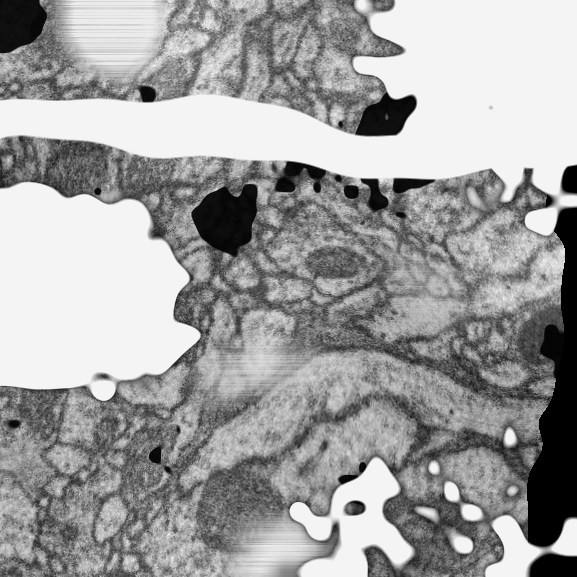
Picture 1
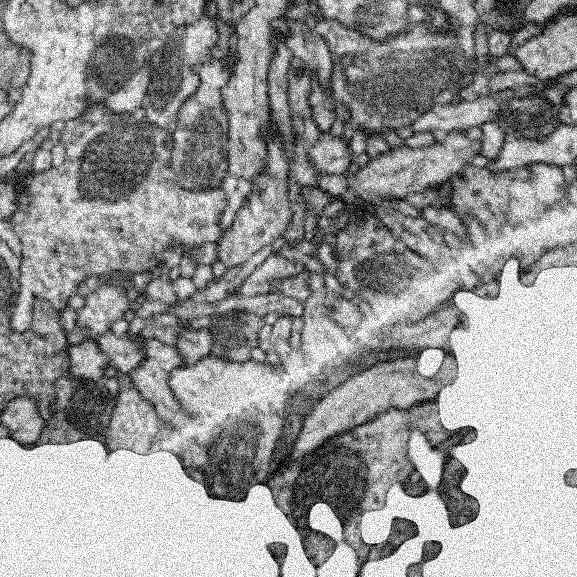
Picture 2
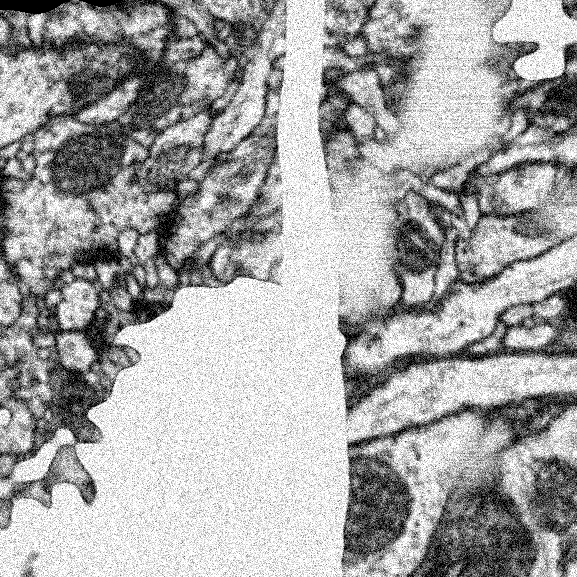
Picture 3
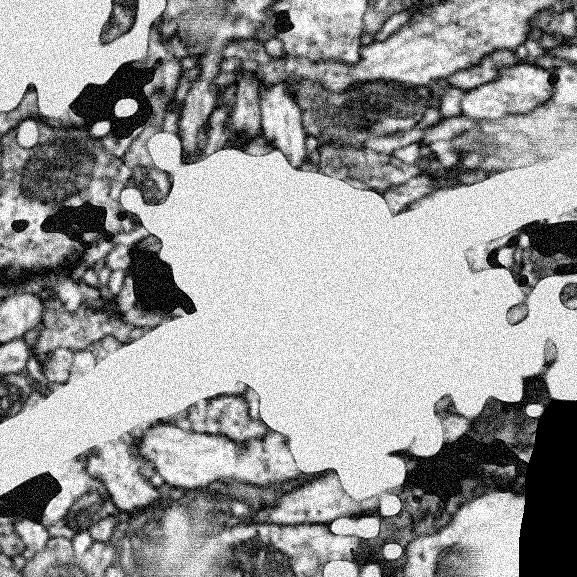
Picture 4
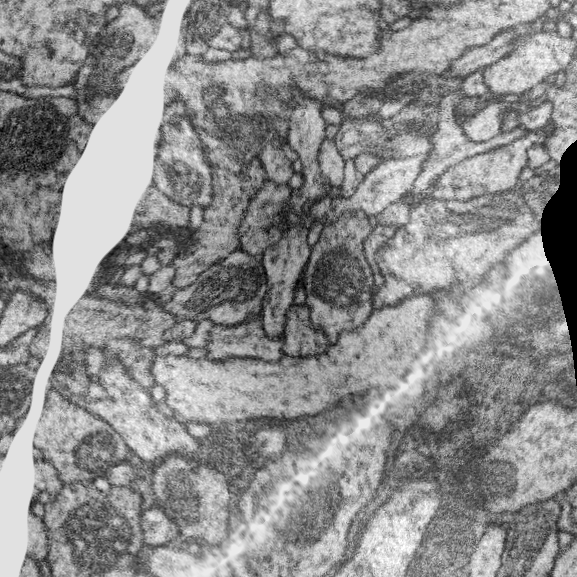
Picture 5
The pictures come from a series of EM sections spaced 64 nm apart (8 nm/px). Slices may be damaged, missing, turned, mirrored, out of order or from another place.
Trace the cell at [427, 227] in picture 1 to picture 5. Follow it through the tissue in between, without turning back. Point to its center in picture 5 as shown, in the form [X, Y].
[496, 172]

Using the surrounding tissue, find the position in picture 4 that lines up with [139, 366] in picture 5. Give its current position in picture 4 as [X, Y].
[140, 436]

